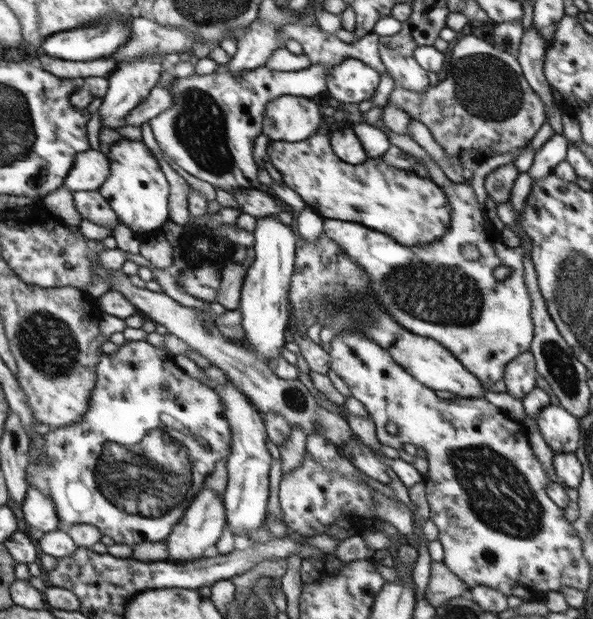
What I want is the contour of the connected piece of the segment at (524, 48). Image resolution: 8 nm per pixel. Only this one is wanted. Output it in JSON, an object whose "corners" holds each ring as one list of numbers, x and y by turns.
{"corners":[[531,25,529,30,523,31,516,53,518,62,521,63,522,74,528,80,528,85,541,98,542,104,549,108,555,101,551,94,551,88,542,73,544,49,543,37,540,37,539,32]]}

